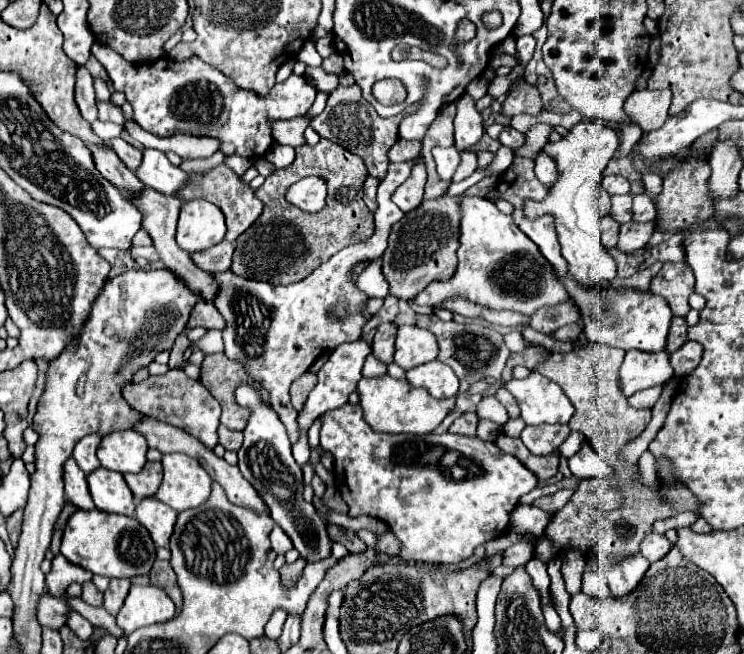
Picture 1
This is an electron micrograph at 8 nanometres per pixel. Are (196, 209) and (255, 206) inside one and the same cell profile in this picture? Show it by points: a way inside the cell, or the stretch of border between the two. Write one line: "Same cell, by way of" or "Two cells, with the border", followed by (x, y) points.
Two cells, with the border (184, 202), (190, 202), (194, 199), (203, 199), (212, 202), (215, 206), (218, 206), (223, 211), (226, 220), (227, 233), (225, 239)

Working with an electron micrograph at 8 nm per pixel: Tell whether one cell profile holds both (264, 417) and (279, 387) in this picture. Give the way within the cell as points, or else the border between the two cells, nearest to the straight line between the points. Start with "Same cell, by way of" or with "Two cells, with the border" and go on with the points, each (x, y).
Two cells, with the border (272, 407), (272, 409), (279, 415), (281, 422), (285, 424), (287, 434), (290, 438), (290, 443), (292, 444)

